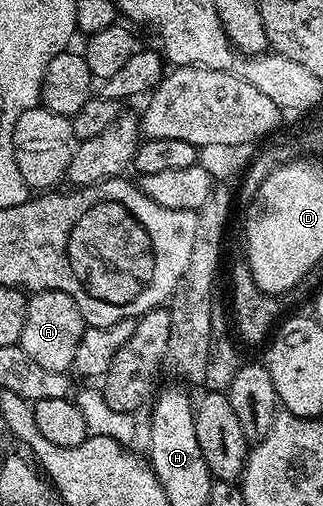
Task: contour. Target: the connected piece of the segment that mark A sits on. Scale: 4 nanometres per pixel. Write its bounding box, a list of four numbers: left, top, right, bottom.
[17,290,84,374]

